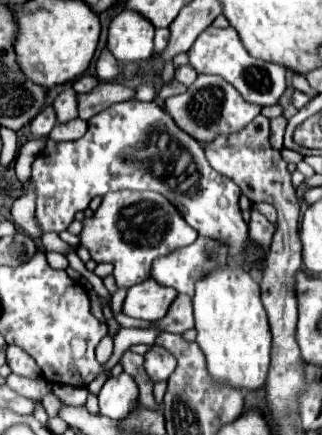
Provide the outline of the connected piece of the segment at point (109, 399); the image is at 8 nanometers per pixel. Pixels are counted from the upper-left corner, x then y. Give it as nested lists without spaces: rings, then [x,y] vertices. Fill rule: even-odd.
[[[120,373],[118,377],[110,377],[98,393],[100,413],[104,417],[126,417],[132,409],[134,399],[138,397],[138,387],[128,373]]]

